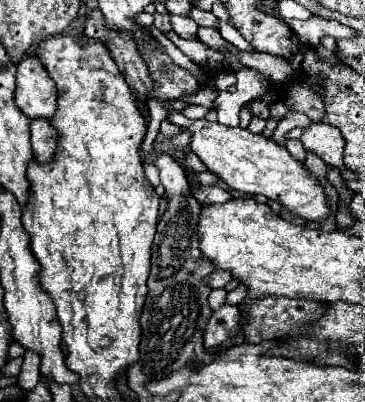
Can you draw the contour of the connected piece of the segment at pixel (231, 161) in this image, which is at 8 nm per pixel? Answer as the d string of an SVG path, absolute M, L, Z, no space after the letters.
M170 111L168 119L192 131L190 151L196 153L204 161L208 171L216 173L228 187L240 193L264 195L268 199L274 199L284 207L288 207L294 215L300 215L302 219L326 221L330 217L332 213L328 203L330 197L326 195L326 189L320 183L320 179L274 139L268 139L264 135L254 135L242 127L226 127L218 121L216 123L210 123L206 119L192 121L184 117L180 111Z

